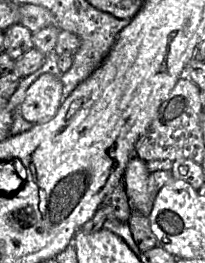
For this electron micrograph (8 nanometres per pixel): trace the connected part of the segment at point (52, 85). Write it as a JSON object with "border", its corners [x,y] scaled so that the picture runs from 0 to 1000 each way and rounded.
{"border":[[[205,281],[132,338],[88,422],[161,471],[229,464],[273,437],[302,392],[302,350],[293,293]]]}

